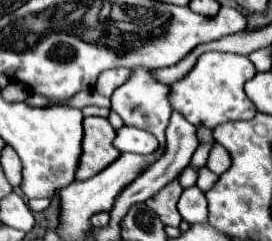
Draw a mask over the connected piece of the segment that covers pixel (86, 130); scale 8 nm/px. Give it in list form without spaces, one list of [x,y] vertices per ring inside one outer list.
[[[85,117],[83,119],[83,151],[79,157],[75,181],[85,181],[99,171],[103,171],[115,157],[119,157],[119,151],[113,147],[115,129],[111,123],[103,117]]]

